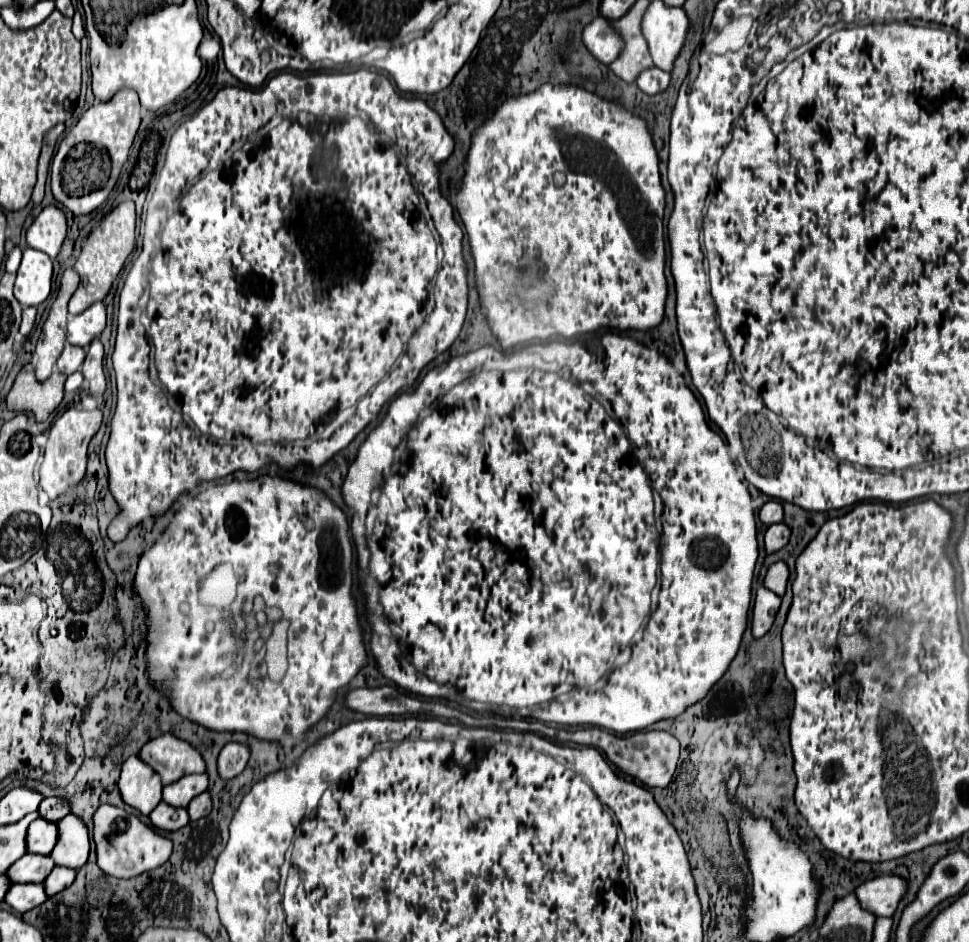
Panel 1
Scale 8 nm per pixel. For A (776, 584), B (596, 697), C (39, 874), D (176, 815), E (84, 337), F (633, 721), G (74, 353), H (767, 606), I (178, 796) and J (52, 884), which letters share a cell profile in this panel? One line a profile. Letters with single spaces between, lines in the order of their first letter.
A
B F
C
D
E
G
H
I
J

